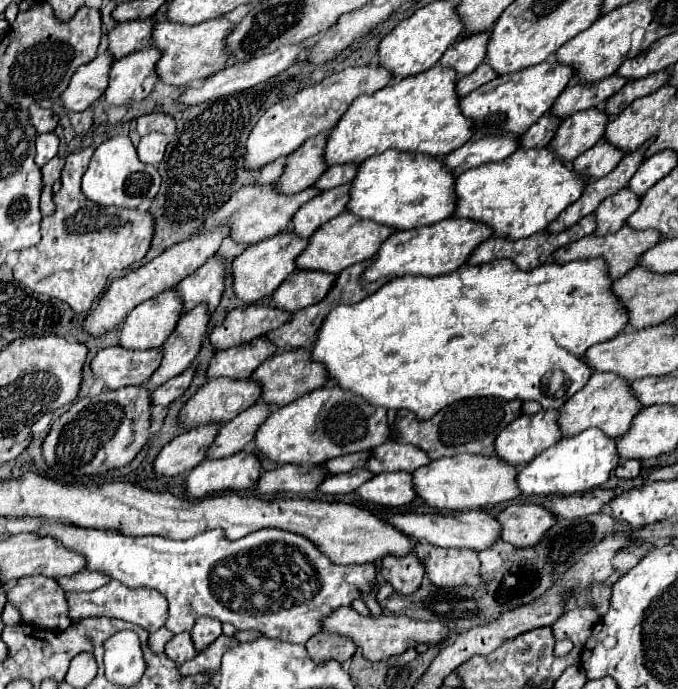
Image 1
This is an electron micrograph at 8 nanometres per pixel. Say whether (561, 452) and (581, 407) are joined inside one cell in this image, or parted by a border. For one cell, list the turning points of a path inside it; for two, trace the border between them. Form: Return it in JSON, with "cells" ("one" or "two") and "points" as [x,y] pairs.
{"cells":"two","points":[[562,438],[576,436],[589,428],[598,428],[601,432],[605,433],[605,436],[617,440]]}

